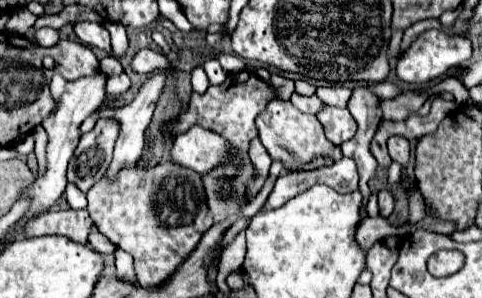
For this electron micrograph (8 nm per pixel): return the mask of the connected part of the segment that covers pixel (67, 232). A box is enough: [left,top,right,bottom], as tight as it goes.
[21,211,91,243]

